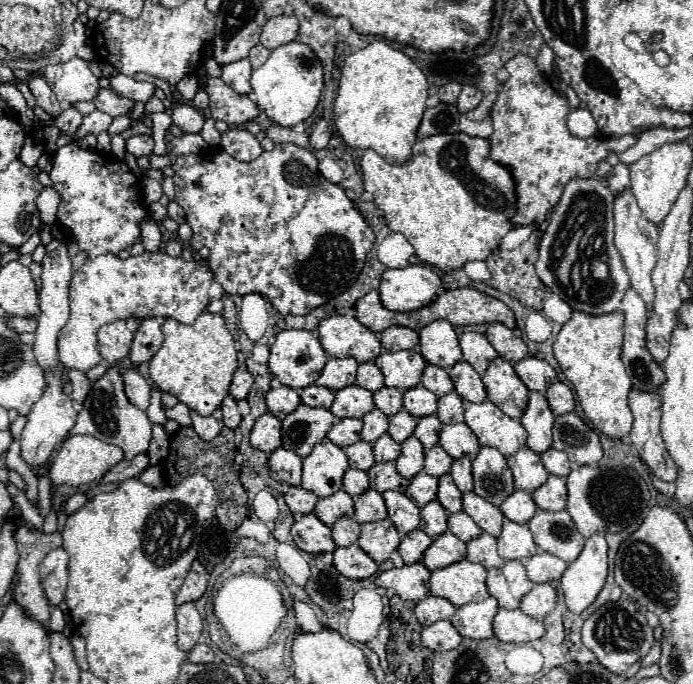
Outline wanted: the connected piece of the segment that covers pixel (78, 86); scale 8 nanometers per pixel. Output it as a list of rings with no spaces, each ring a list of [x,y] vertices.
[[[73,57],[67,63],[49,65],[43,71],[43,79],[49,83],[57,99],[65,105],[77,101],[91,101],[99,91],[99,81],[91,73],[87,61]]]

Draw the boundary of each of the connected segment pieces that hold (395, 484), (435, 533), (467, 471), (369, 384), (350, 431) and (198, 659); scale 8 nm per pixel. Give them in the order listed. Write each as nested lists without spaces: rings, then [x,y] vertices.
[[[375,463],[371,469],[369,469],[369,479],[371,479],[371,489],[379,491],[379,493],[385,493],[389,489],[393,491],[405,491],[411,481],[401,477],[395,469],[395,463]]]
[[[431,501],[421,509],[419,529],[435,539],[447,531],[447,517],[447,511],[437,501]]]
[[[463,457],[463,459],[455,459],[453,469],[451,469],[451,477],[455,481],[455,485],[459,487],[461,493],[469,493],[473,491],[473,473],[471,473],[471,459]]]
[[[373,361],[359,363],[359,369],[357,369],[357,385],[359,387],[365,387],[369,391],[379,391],[385,385],[383,373],[379,371],[379,367]]]
[[[341,419],[333,425],[333,429],[327,433],[327,439],[339,447],[349,447],[351,443],[357,443],[361,437],[363,421],[361,419]]]
[[[197,643],[191,651],[189,651],[189,661],[191,663],[211,663],[213,661],[213,651],[209,645],[205,643]]]

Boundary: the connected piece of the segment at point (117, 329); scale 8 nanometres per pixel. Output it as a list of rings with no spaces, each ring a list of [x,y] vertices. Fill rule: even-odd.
[[[117,319],[107,323],[97,333],[99,339],[99,353],[109,363],[119,363],[129,355],[129,347],[133,341],[133,333],[127,329],[127,323]]]

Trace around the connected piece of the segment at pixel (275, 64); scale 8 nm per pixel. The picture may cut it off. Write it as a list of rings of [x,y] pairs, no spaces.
[[[291,41],[271,51],[265,65],[253,71],[251,87],[257,107],[277,125],[293,127],[303,123],[317,107],[323,89],[323,67],[317,55],[305,43]]]

